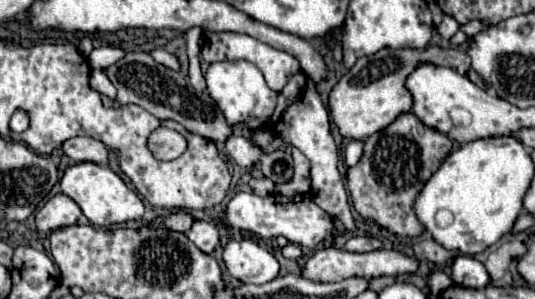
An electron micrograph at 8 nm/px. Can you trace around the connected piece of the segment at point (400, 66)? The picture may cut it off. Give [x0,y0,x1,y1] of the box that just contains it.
[329,46,471,140]

